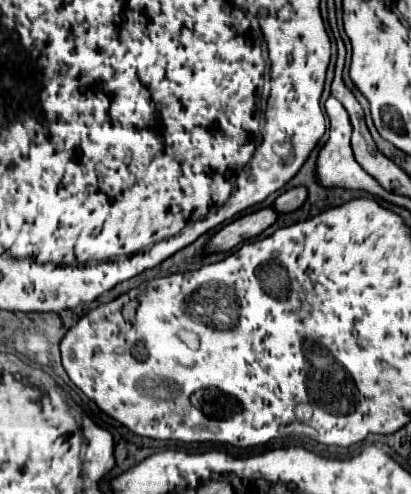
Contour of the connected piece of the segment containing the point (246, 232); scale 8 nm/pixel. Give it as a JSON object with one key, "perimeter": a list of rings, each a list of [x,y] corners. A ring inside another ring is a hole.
{"perimeter":[[[264,207],[258,209],[254,213],[242,215],[238,219],[234,219],[232,223],[228,223],[226,227],[222,227],[208,243],[208,251],[230,251],[234,249],[240,241],[248,241],[258,237],[264,229],[268,229],[274,221],[278,219],[278,215],[274,213],[274,209]]]}

